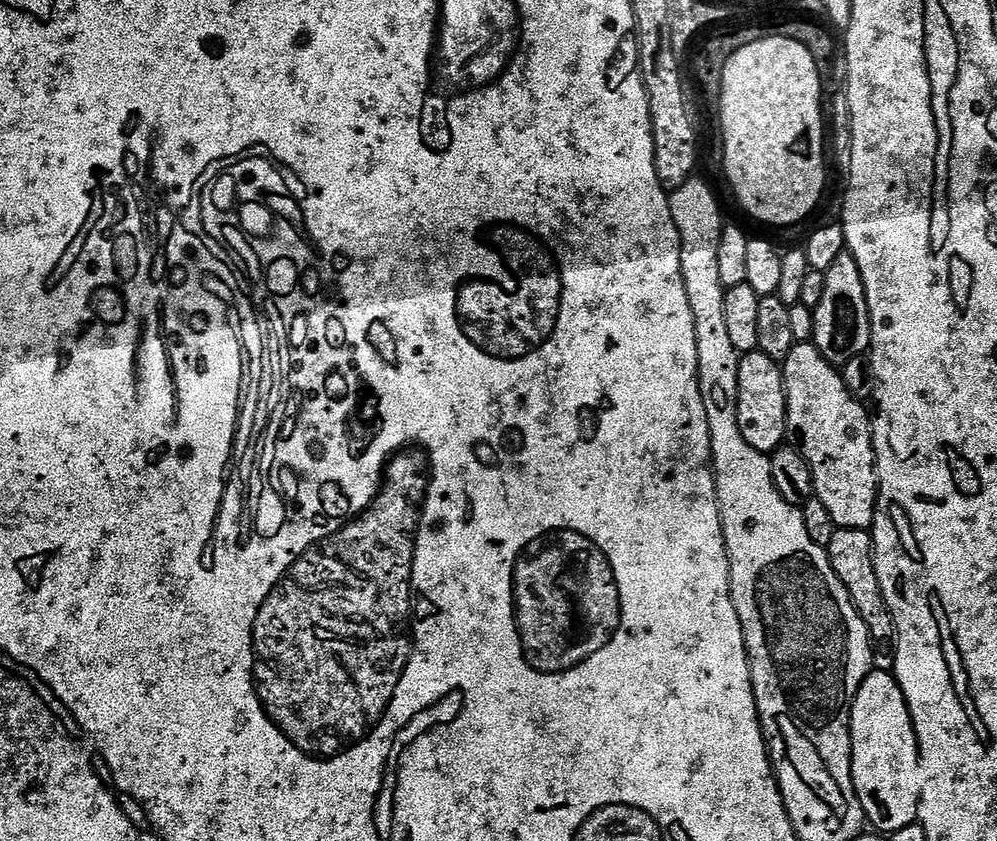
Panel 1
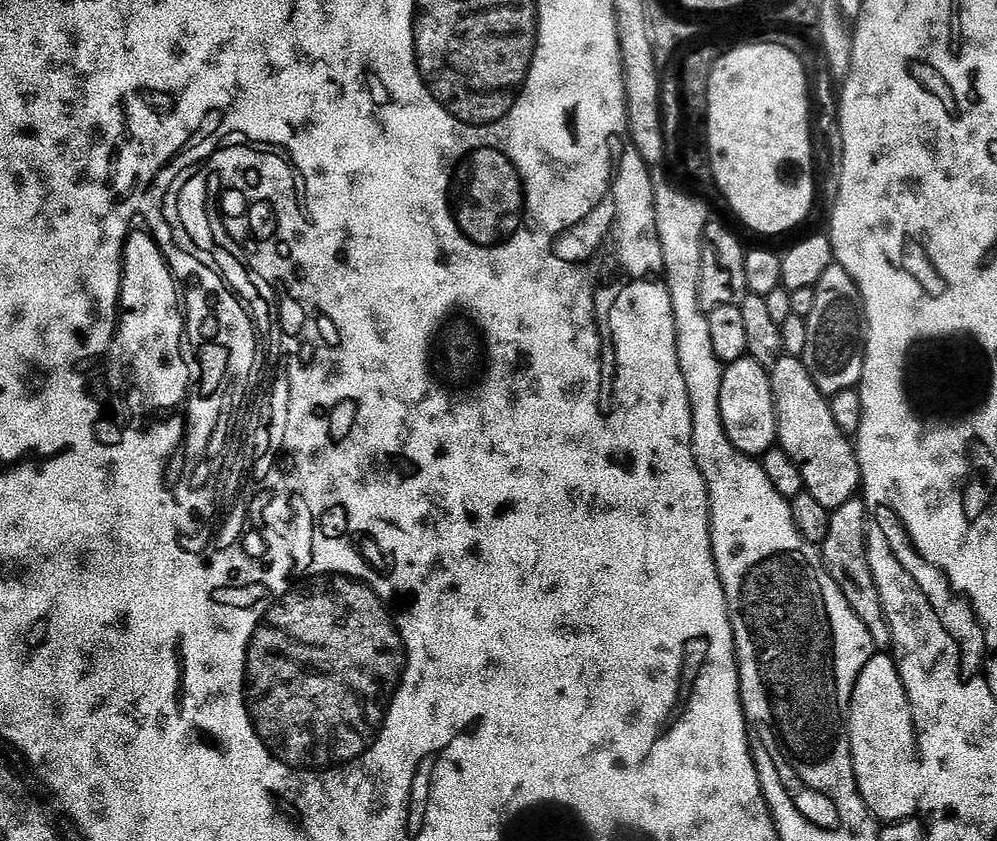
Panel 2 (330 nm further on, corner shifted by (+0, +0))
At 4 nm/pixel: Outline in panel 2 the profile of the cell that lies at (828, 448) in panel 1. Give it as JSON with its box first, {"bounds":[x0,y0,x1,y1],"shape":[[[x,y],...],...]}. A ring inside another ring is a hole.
{"bounds":[771,355,860,510],"shape":[[[781,355],[771,365],[772,401],[776,404],[776,438],[780,451],[787,454],[798,466],[800,477],[804,483],[804,491],[809,492],[814,502],[822,502],[829,510],[841,508],[847,500],[857,495],[860,486],[860,469],[856,467],[856,454],[853,445],[840,433],[832,412],[828,409],[829,401],[820,395],[814,382],[804,369],[803,359]]]}

